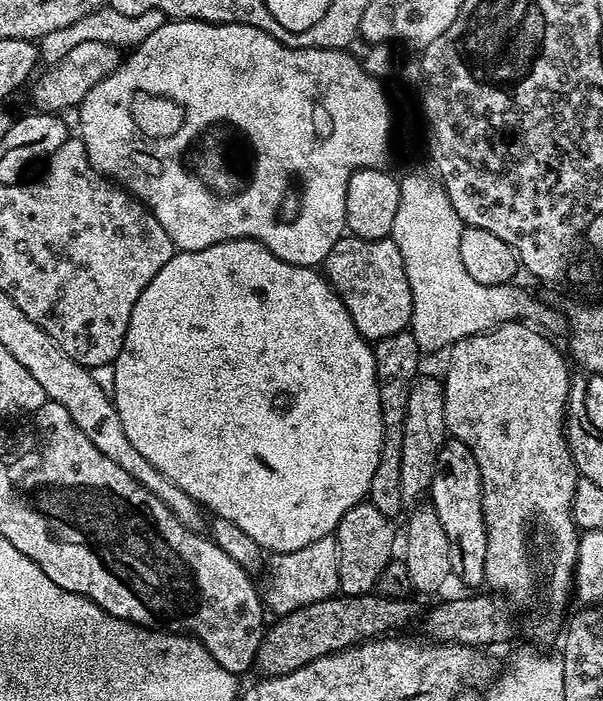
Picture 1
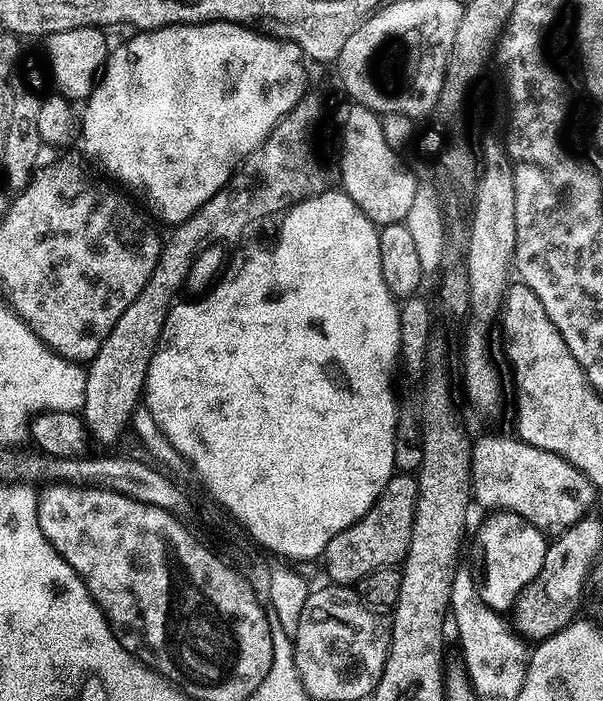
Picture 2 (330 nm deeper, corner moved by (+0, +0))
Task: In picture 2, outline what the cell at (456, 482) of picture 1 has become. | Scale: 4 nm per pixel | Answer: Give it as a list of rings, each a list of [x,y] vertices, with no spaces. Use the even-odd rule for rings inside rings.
[[[492,510],[480,524],[480,552],[484,555],[484,584],[479,585],[480,597],[486,606],[498,613],[505,613],[516,595],[535,578],[542,568],[549,541],[526,518],[513,512]]]

